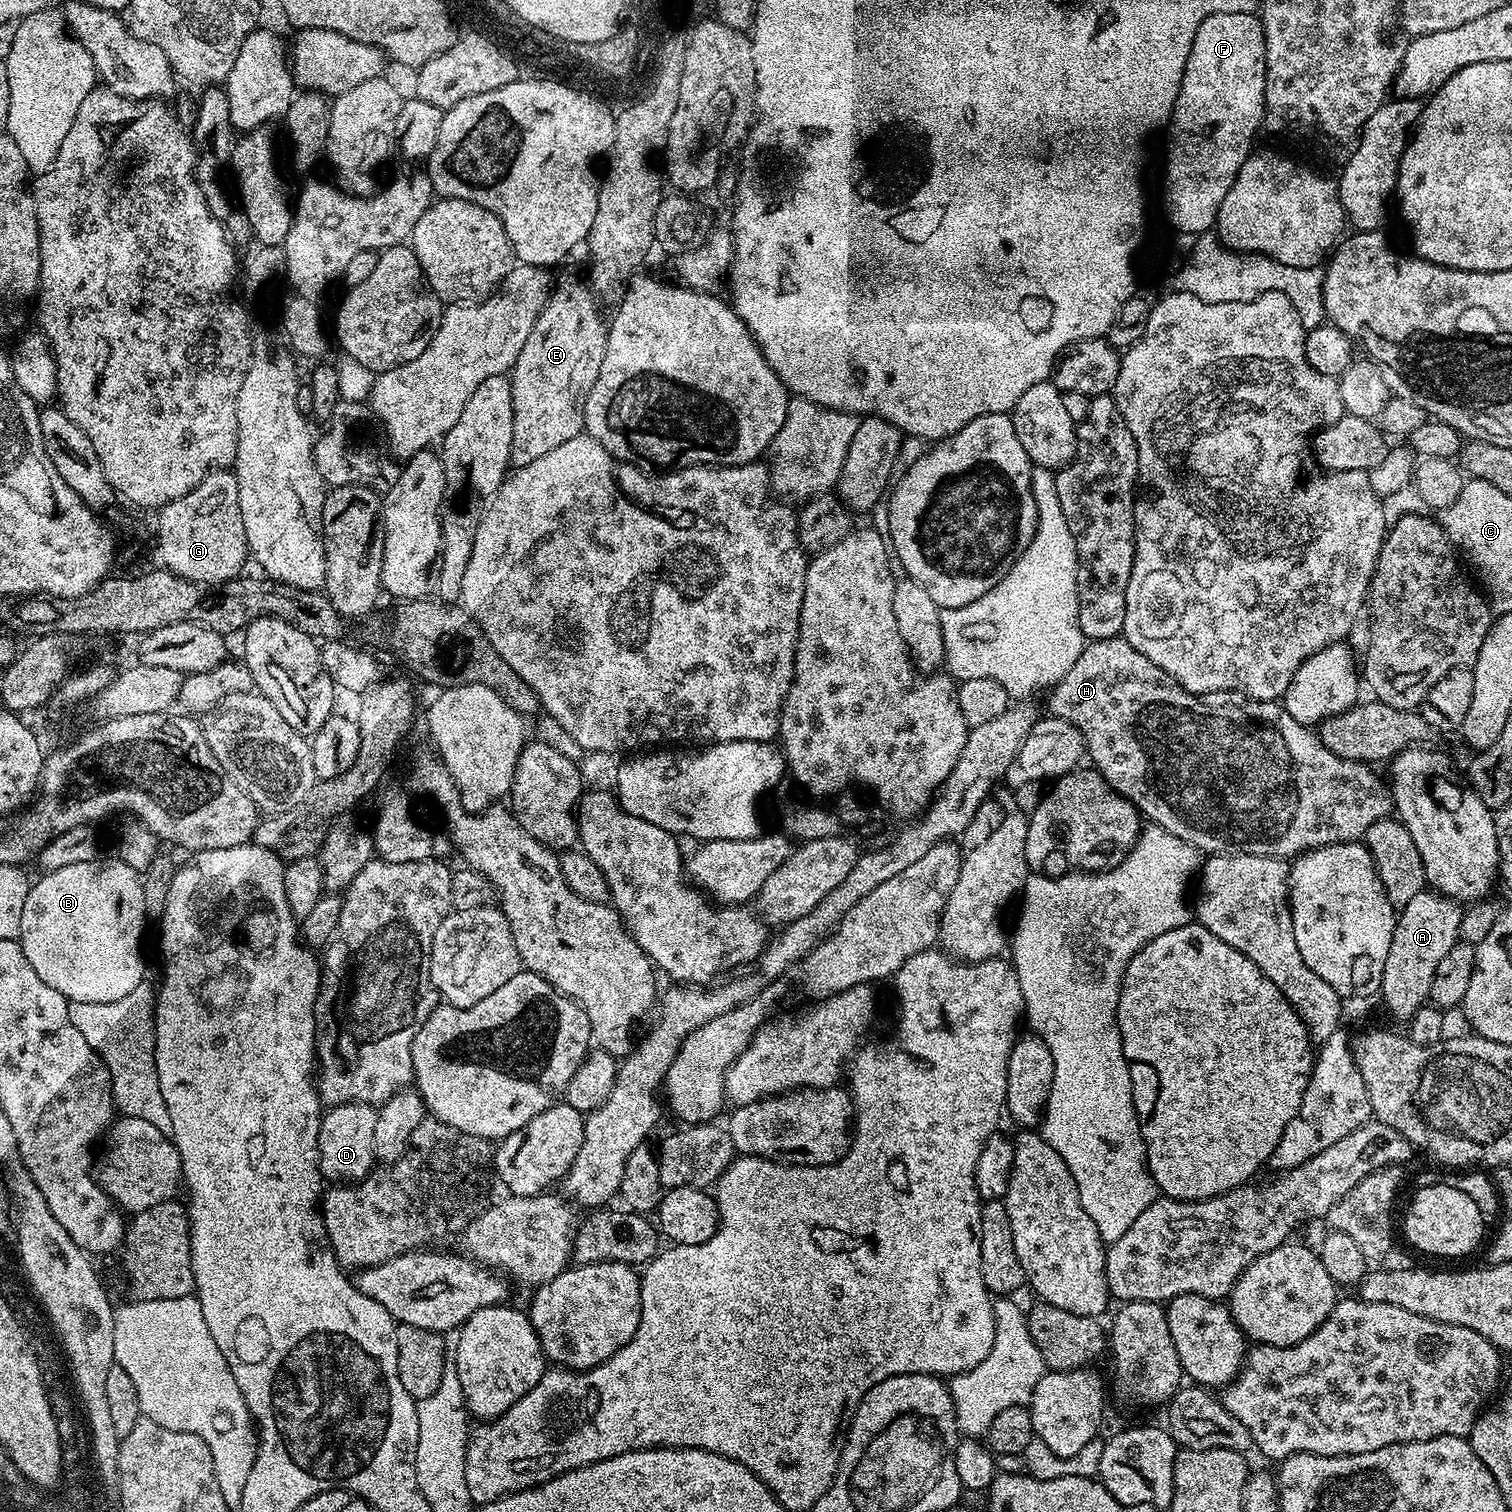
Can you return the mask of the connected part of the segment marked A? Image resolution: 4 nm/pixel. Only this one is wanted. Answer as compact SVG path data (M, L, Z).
M1425 890L1414 894L1410 902L1406 902L1399 909L1396 916L1396 929L1390 934L1388 953L1382 971L1386 973L1386 995L1382 1002L1390 1002L1387 1008L1394 1010L1394 1018L1400 1013L1398 996L1410 996L1422 1008L1431 994L1431 983L1434 982L1436 971L1442 958L1446 958L1457 947L1456 940L1461 939L1460 917L1461 905L1456 905L1455 899L1436 892Z

